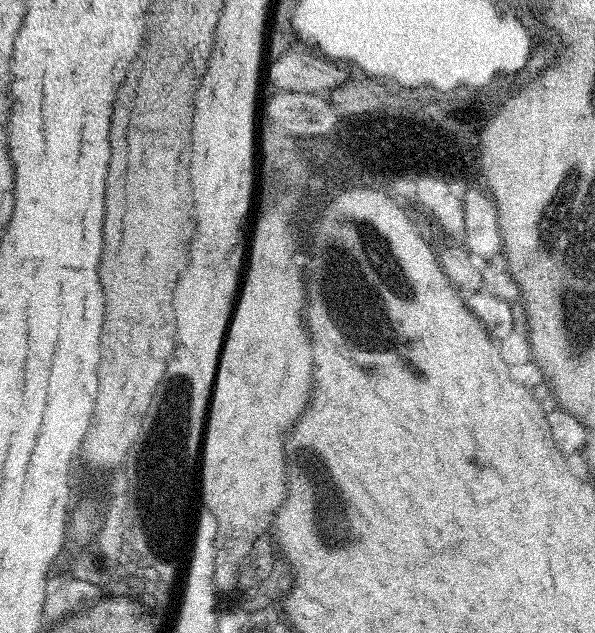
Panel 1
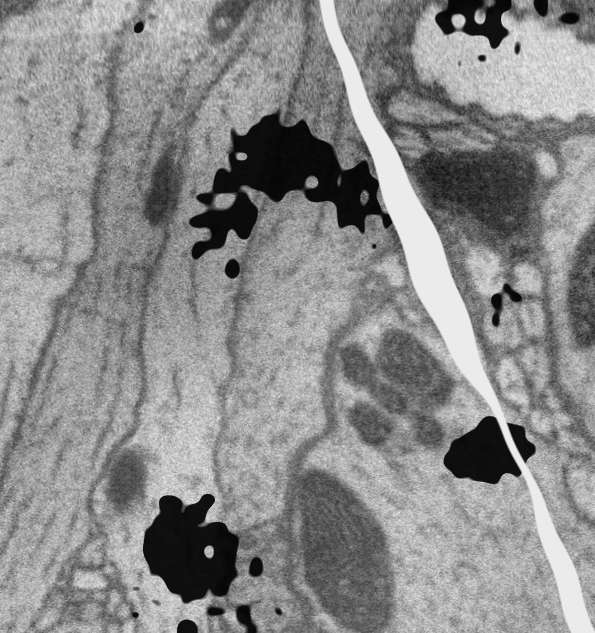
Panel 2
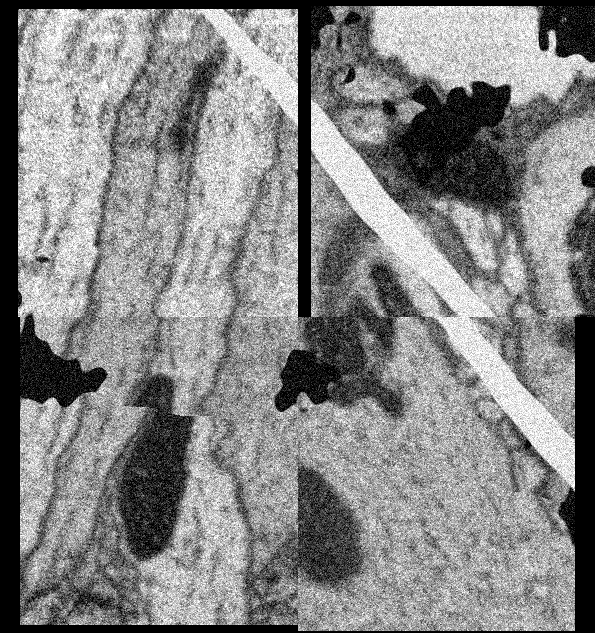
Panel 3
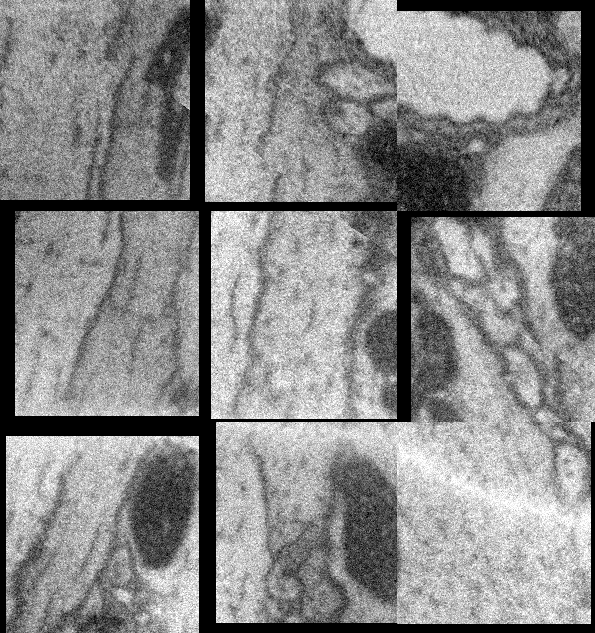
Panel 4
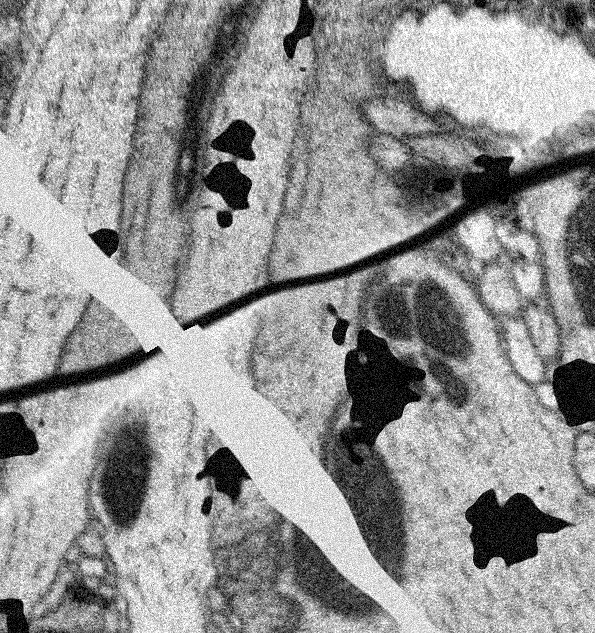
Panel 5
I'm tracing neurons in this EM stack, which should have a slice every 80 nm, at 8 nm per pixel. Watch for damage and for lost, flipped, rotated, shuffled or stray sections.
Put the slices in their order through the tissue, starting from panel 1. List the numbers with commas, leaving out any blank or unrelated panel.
1, 3, 4, 5, 2

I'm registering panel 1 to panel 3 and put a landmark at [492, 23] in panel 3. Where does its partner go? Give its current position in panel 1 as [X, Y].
[441, 12]

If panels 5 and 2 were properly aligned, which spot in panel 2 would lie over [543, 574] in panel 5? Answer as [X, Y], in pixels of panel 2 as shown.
[519, 600]

